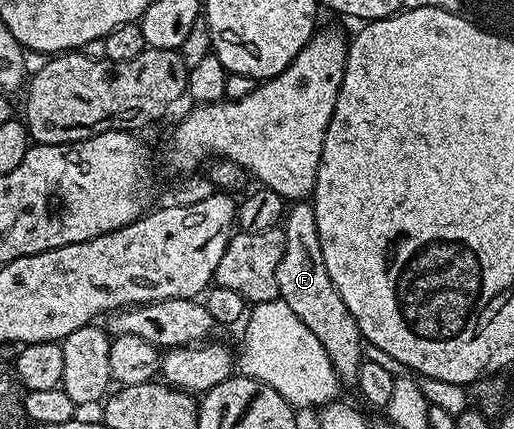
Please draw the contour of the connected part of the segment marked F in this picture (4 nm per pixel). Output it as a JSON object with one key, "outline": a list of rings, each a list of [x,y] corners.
{"outline":[[[294,202],[285,212],[283,230],[285,248],[277,270],[280,302],[291,305],[291,313],[295,313],[295,317],[299,317],[299,321],[319,337],[323,349],[327,349],[327,357],[331,357],[338,379],[356,380],[363,362],[361,330],[355,317],[351,317],[351,309],[343,305],[343,297],[339,297],[327,273],[327,265],[323,265],[323,249],[319,245],[312,202]]]}

